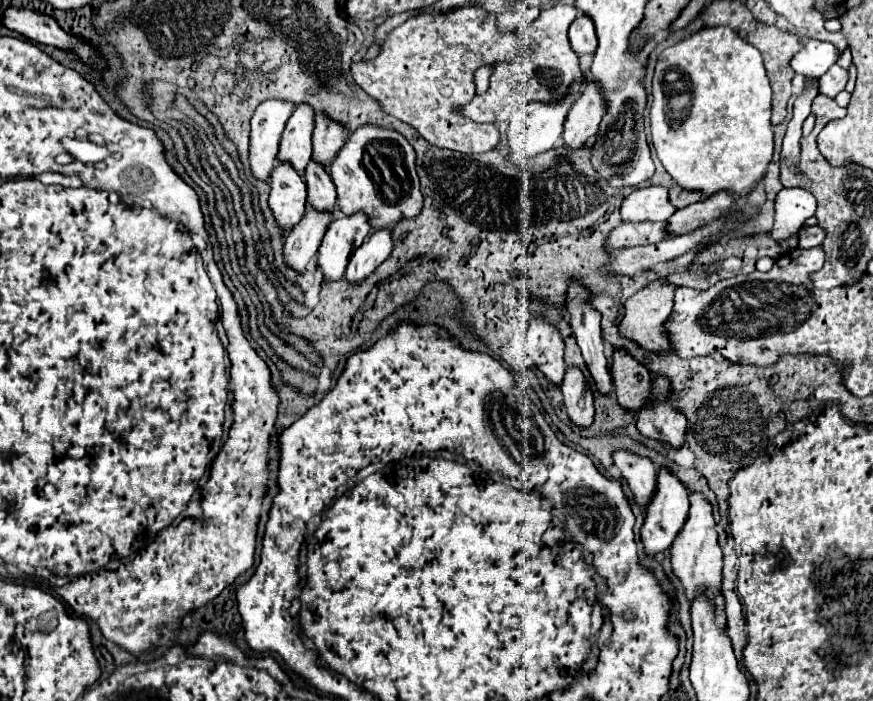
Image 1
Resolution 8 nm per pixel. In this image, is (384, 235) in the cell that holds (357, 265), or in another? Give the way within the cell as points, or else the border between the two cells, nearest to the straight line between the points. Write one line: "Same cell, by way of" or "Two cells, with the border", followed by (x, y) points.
Same cell, by way of (370, 251)

